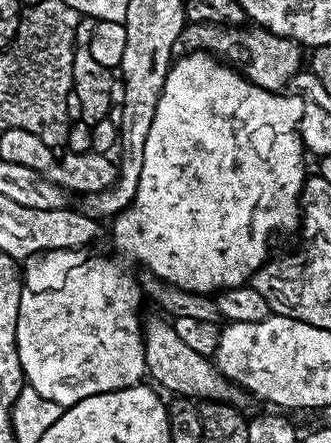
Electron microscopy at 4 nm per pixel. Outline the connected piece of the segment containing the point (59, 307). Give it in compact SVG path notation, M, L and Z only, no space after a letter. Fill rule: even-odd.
M88 258L85 262L76 262L64 274L64 279L57 284L54 279L48 278L44 282L48 290L21 289L20 307L18 308L18 322L16 324L16 347L18 348L18 360L22 364L24 381L34 388L39 396L45 397L63 408L78 404L78 400L86 400L86 396L95 394L114 394L117 390L125 390L131 386L141 385L145 381L148 365L144 355L144 331L142 329L142 317L140 318L140 302L142 303L142 291L137 279L124 274L124 270L116 262L108 258Z

